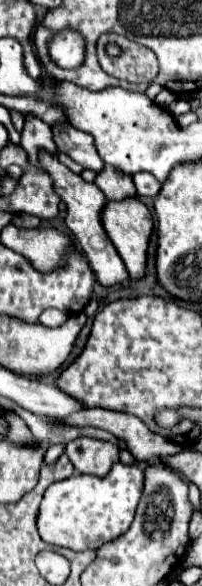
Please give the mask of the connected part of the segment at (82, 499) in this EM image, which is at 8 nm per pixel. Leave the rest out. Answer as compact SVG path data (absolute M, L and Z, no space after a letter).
M115 463L105 477L97 475L71 475L65 481L49 485L39 507L39 535L45 543L67 547L75 551L99 549L103 543L123 535L135 515L139 499L143 495L145 471L137 465Z

